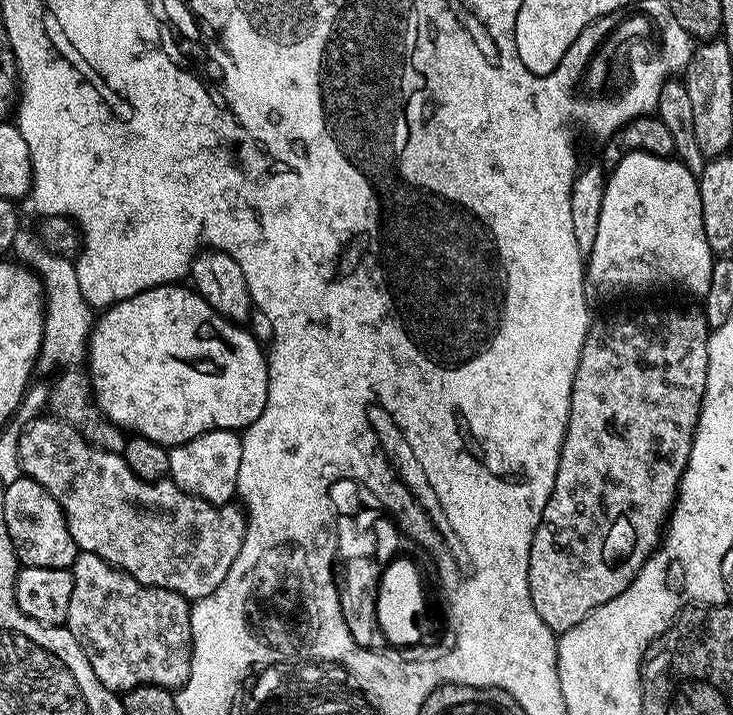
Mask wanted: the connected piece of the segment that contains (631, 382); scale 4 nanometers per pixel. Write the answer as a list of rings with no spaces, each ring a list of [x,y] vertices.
[[[672,308],[669,312],[644,312],[641,316],[628,316],[625,320],[612,320],[609,324],[593,323],[586,334],[586,342],[582,346],[582,354],[578,358],[578,370],[574,374],[572,393],[570,394],[570,414],[566,434],[560,451],[558,474],[554,478],[554,490],[546,502],[540,515],[538,526],[534,530],[534,542],[530,542],[530,562],[528,563],[528,581],[530,596],[538,616],[550,630],[563,634],[586,614],[598,610],[610,598],[618,598],[630,582],[642,570],[644,563],[652,557],[652,553],[660,546],[666,531],[669,516],[676,502],[676,494],[680,490],[680,479],[688,465],[692,453],[692,439],[696,433],[696,423],[700,417],[700,407],[704,401],[706,390],[706,370],[708,369],[708,337],[710,329],[703,311],[679,312]]]

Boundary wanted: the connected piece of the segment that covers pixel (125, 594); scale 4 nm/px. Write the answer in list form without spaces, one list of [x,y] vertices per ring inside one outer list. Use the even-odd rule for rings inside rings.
[[[80,552],[70,569],[74,578],[74,591],[70,593],[70,610],[66,626],[70,634],[84,647],[98,682],[111,692],[123,694],[143,684],[178,690],[188,681],[192,661],[192,633],[194,621],[190,602],[182,594],[165,588],[146,586],[130,574],[108,564],[98,554]]]

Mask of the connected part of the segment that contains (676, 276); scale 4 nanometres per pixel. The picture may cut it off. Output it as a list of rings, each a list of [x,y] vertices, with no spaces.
[[[625,151],[604,181],[598,235],[594,237],[594,246],[586,253],[587,287],[593,293],[601,292],[604,296],[611,292],[681,288],[696,298],[703,298],[706,290],[710,290],[713,259],[710,242],[706,242],[706,226],[702,226],[702,194],[697,173],[686,170],[684,163],[672,156]]]

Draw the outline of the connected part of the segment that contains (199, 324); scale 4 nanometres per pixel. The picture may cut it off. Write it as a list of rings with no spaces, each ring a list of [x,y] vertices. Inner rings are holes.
[[[183,283],[160,284],[157,288],[142,290],[140,294],[134,294],[134,298],[123,300],[103,309],[95,317],[91,336],[88,339],[86,371],[92,382],[92,391],[96,398],[96,405],[103,410],[106,418],[123,428],[125,433],[145,436],[150,442],[158,442],[163,448],[173,448],[182,442],[190,442],[190,438],[198,438],[198,434],[210,430],[222,430],[231,428],[243,430],[251,426],[262,414],[268,397],[268,361],[262,344],[252,336],[247,327],[239,323],[227,320],[226,317],[218,315],[209,304],[201,298],[199,292]]]

